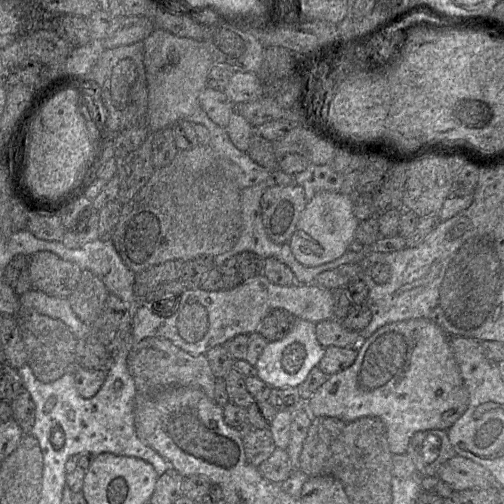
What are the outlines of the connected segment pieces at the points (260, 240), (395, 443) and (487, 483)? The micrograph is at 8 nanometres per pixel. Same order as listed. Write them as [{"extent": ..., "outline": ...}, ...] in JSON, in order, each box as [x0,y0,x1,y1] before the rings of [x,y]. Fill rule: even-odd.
[{"extent":[214,181,366,284],"outline":[[[263,181],[257,185],[250,186],[241,190],[242,225],[241,225],[240,236],[236,244],[229,251],[214,257],[216,268],[220,266],[225,260],[234,256],[237,253],[240,253],[242,251],[251,251],[256,253],[263,260],[265,260],[268,257],[274,257],[280,260],[292,270],[296,278],[296,283],[310,284],[314,283],[316,276],[324,271],[336,269],[339,264],[347,262],[350,259],[351,261],[356,261],[356,262],[359,262],[360,260],[363,259],[366,251],[353,252],[351,250],[347,250],[340,258],[316,267],[308,267],[299,263],[296,260],[295,256],[293,255],[289,243],[283,243],[283,244],[274,243],[267,235],[267,232],[265,230],[262,221],[261,205],[260,205],[261,197],[267,188],[268,187],[265,181]]]},{"extent":[305,318,469,455],"outline":[[[413,318],[386,324],[378,328],[370,337],[360,341],[357,346],[357,356],[353,364],[338,373],[328,376],[327,380],[305,402],[305,408],[312,417],[334,417],[344,421],[354,421],[365,416],[380,418],[386,426],[389,449],[393,455],[406,453],[408,444],[417,432],[433,429],[447,430],[465,412],[469,403],[469,393],[464,385],[459,366],[454,358],[452,348],[447,335],[436,323],[426,318]]]},{"extent":[436,455,498,491],"outline":[[[455,455],[444,462],[436,475],[447,483],[453,491],[486,489],[498,486],[493,475],[471,459]]]}]

